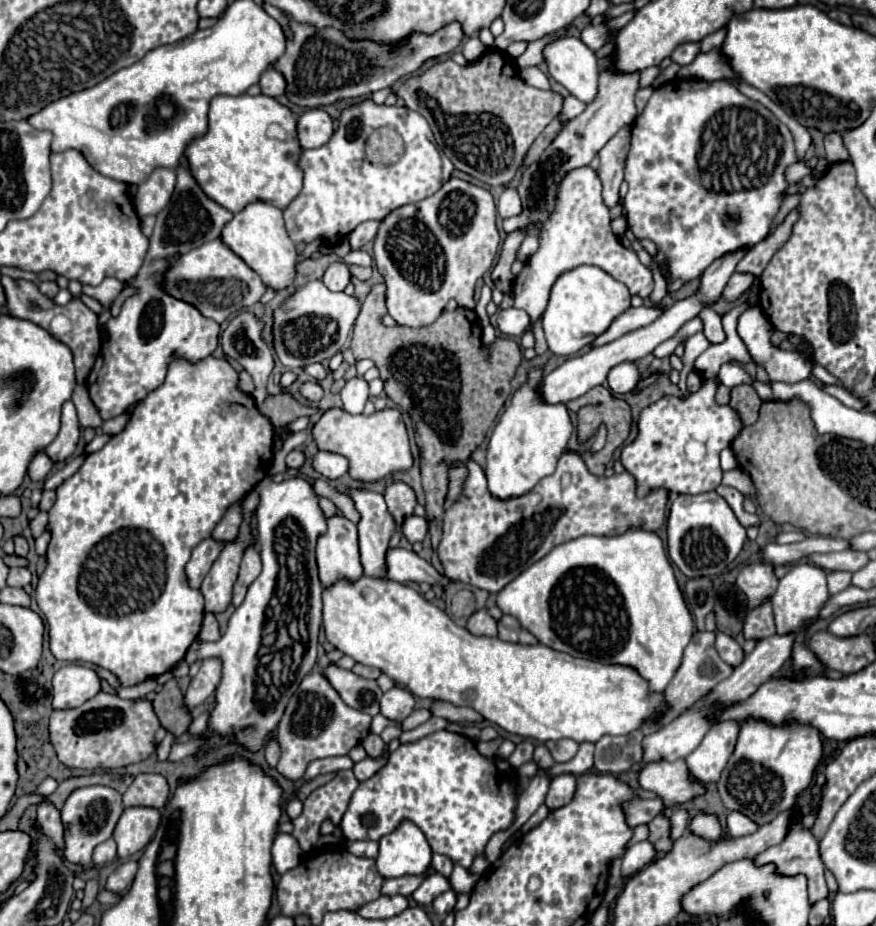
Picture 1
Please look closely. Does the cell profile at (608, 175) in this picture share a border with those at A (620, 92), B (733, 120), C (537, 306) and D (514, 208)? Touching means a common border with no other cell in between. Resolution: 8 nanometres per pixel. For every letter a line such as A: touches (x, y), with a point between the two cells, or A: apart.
A: touches (611, 137)
B: touches (627, 152)
C: touches (602, 190)
D: apart

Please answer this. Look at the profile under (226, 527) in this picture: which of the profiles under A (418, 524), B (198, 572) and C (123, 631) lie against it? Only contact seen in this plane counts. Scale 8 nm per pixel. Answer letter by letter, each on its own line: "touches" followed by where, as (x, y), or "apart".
A: apart
B: touches (217, 541)
C: touches (223, 516)

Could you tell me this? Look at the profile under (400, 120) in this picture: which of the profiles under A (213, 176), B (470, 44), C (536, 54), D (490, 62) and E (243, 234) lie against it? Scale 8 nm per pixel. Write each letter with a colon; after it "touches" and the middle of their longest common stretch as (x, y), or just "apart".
A: touches (302, 180)
B: apart
C: apart
D: touches (433, 135)
E: touches (287, 232)

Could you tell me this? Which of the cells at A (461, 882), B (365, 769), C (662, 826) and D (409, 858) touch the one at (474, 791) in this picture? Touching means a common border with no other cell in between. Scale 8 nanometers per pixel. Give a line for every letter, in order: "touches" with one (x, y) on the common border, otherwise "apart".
A: touches (461, 866)
B: touches (374, 773)
C: apart
D: touches (417, 827)

